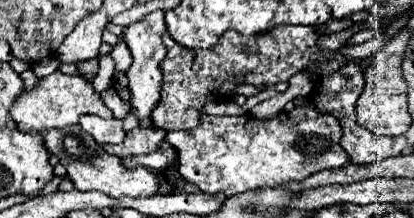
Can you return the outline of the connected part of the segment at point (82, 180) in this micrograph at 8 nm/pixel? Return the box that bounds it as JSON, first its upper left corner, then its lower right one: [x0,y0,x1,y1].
[43,124,159,198]

